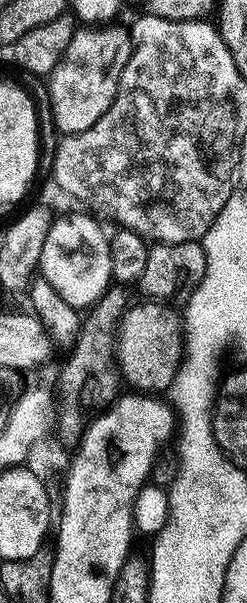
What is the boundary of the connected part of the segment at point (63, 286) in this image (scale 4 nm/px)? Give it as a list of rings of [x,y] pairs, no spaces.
[[[76,212],[73,214],[69,220],[60,220],[60,218],[53,219],[50,230],[46,234],[46,242],[42,246],[42,254],[40,255],[40,267],[38,269],[39,275],[46,278],[46,282],[50,282],[50,286],[54,286],[54,290],[58,290],[58,294],[69,303],[72,308],[77,310],[87,310],[96,303],[96,300],[105,292],[108,287],[113,283],[112,271],[110,270],[110,246],[108,245],[109,233],[107,231],[103,232],[100,229],[101,221],[97,219],[95,215],[87,214],[88,216],[83,216],[82,213]]]

